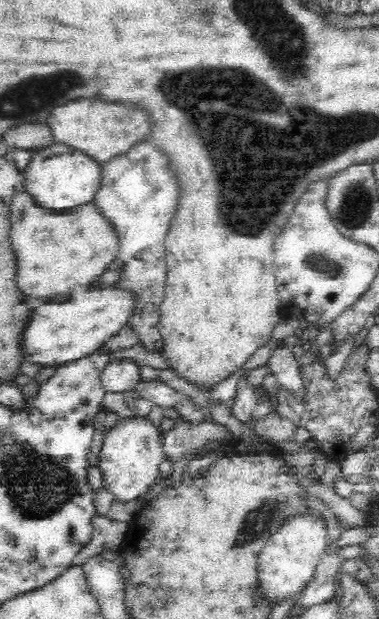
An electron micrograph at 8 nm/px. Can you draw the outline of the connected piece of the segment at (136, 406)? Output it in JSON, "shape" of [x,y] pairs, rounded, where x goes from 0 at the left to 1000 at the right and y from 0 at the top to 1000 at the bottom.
{"shape":[[[372,614],[364,620],[354,622],[354,627],[335,633],[306,635],[274,632],[266,649],[269,659],[311,674],[385,672],[396,666],[401,654],[414,654],[425,659],[459,658],[470,661],[488,675],[507,675],[507,679],[522,685],[544,680],[544,667],[538,667],[538,661],[533,661],[536,656],[522,654],[515,643],[493,640],[420,614]]]}

